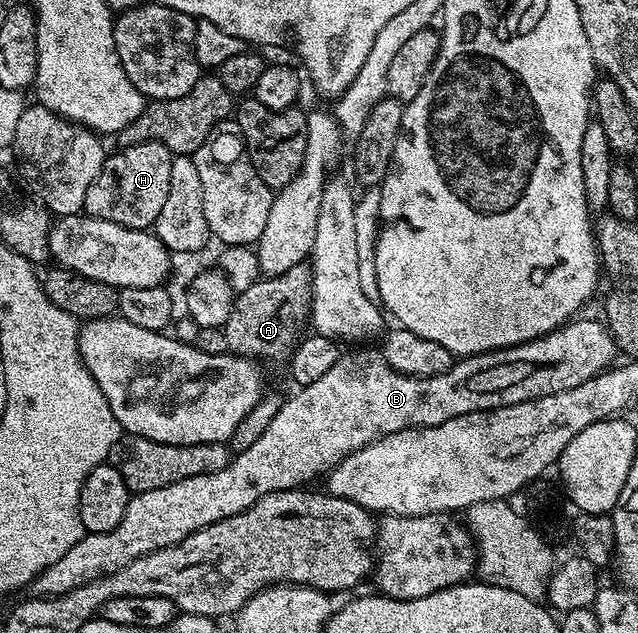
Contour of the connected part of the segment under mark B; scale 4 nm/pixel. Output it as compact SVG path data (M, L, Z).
M573 318L564 326L532 339L529 343L499 347L497 351L457 358L452 367L446 369L446 373L430 377L398 373L379 350L345 350L339 361L319 381L293 390L293 395L285 398L278 415L270 421L262 437L245 452L233 454L226 469L218 469L218 473L186 477L186 481L174 481L174 485L162 485L162 489L135 492L128 500L122 521L118 521L114 529L102 533L85 533L78 545L74 545L74 549L66 553L66 557L54 561L54 565L50 565L30 584L31 594L36 597L65 595L82 585L118 573L118 569L130 565L130 561L138 561L138 557L149 555L158 549L166 549L206 525L214 525L226 517L234 517L234 513L250 509L254 501L270 493L294 491L311 484L308 482L315 475L323 476L339 465L346 456L353 455L368 443L390 433L398 433L407 427L442 425L442 421L450 421L450 417L462 417L475 411L493 411L538 397L550 397L550 393L562 393L566 389L574 389L574 385L582 385L582 381L590 381L590 377L613 366L612 358L618 355L618 348L607 326L599 318L580 318Z

